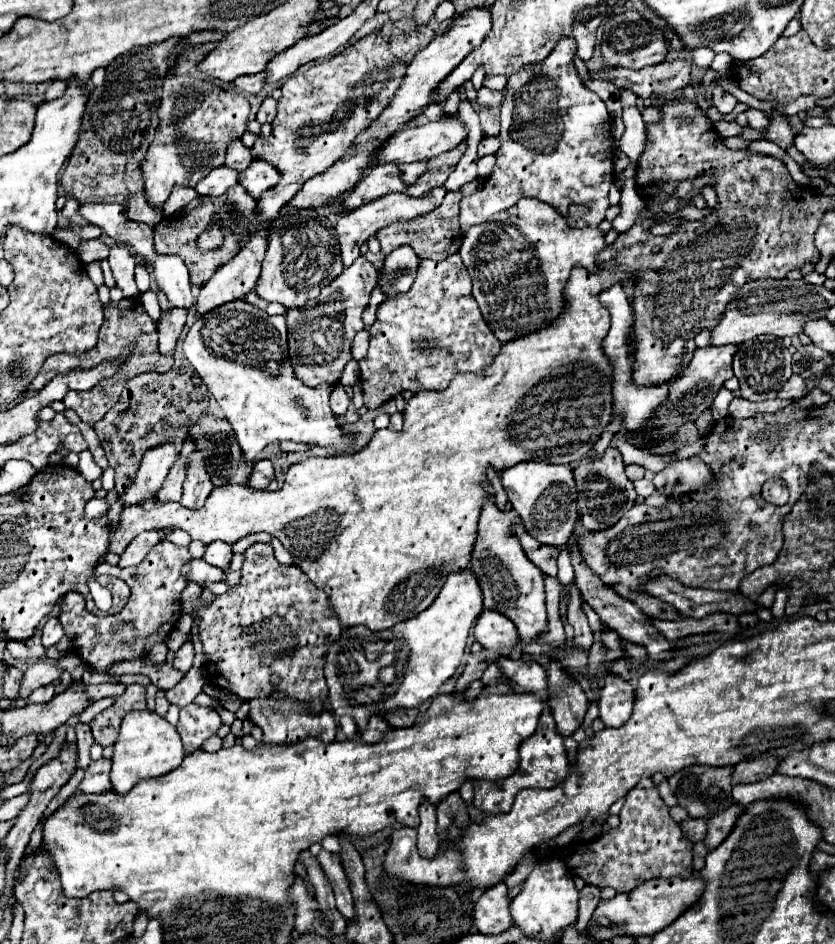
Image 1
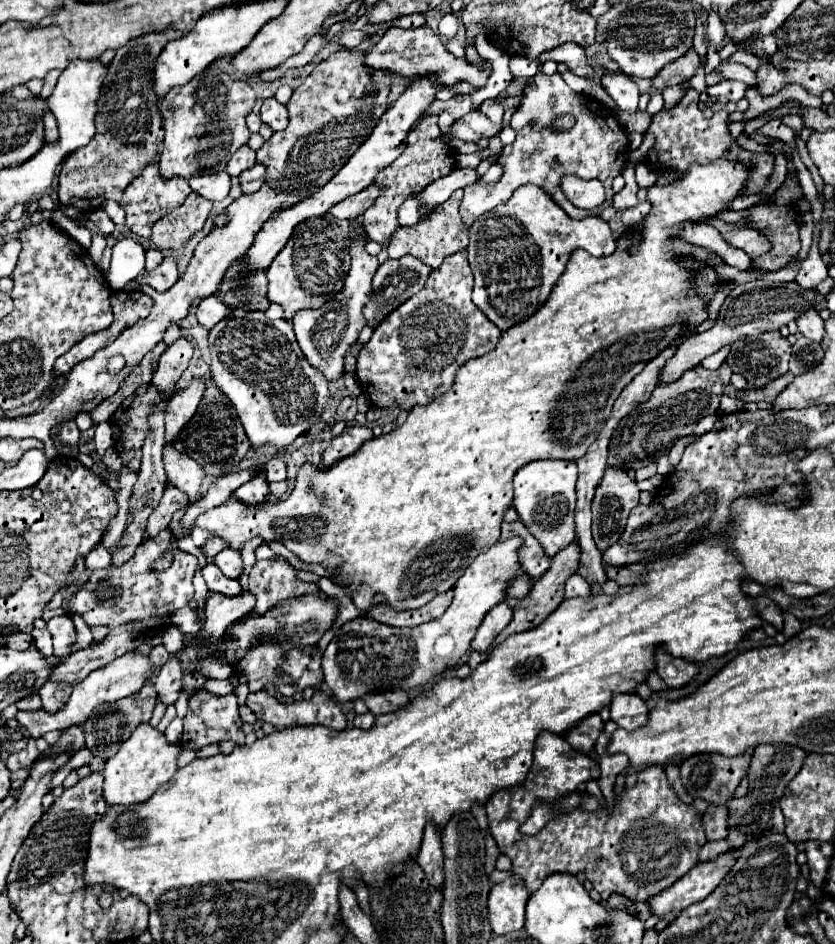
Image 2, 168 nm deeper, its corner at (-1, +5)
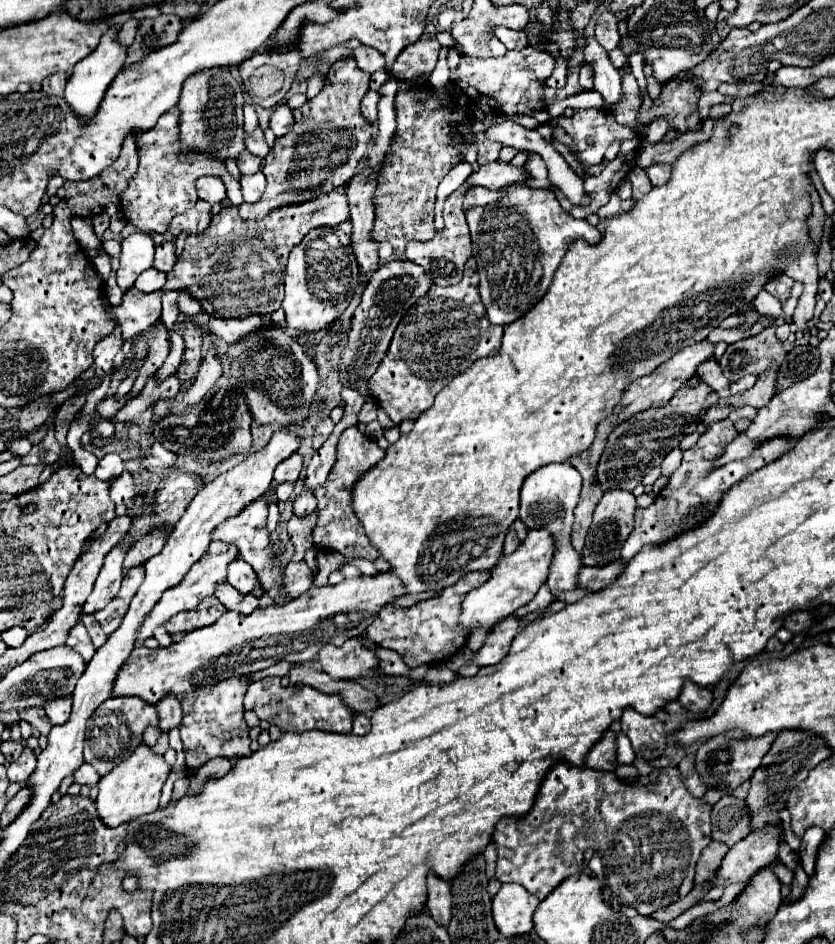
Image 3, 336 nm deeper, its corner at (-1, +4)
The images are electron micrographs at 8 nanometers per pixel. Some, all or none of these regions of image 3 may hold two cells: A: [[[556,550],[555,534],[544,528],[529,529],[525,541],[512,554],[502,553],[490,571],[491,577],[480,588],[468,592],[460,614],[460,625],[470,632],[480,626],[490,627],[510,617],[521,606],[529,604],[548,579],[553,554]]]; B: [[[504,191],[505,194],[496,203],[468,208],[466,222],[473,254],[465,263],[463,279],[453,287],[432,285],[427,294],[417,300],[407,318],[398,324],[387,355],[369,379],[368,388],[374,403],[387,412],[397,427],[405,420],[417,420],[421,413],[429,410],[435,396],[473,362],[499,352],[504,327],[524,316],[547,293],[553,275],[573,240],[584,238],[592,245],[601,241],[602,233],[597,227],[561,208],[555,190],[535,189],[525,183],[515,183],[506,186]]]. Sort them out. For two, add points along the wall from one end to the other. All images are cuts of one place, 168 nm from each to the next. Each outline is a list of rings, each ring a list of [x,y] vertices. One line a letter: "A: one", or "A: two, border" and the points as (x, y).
A: one
B: two, border (471, 257), (475, 260), (480, 300), (485, 307), (486, 316), (492, 323), (503, 327)

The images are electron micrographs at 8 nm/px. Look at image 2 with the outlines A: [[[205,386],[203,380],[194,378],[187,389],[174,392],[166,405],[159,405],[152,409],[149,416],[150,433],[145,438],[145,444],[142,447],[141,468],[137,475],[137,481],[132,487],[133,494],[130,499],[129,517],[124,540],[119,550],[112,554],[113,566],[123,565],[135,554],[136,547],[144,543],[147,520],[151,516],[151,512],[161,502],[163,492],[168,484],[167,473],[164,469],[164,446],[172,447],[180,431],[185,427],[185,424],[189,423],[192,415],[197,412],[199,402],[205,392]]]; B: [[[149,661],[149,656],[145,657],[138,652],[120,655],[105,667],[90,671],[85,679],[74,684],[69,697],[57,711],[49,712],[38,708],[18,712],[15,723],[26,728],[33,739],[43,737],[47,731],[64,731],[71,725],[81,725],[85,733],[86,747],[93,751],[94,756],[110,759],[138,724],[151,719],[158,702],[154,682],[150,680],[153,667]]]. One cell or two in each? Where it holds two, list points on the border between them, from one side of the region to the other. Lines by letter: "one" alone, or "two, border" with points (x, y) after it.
A: two, border (165, 405), (163, 408), (163, 437), (165, 445)
B: two, border (149, 680), (128, 696), (119, 698), (115, 702), (101, 703), (88, 716), (83, 725)

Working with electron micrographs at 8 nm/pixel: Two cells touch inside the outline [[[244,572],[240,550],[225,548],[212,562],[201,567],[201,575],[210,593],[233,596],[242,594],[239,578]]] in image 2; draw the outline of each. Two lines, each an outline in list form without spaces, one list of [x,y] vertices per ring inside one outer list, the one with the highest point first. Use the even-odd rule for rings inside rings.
[[[225,548],[215,555],[213,561],[222,575],[230,579],[239,579],[244,572],[240,550]]]
[[[214,561],[201,567],[201,575],[210,593],[222,593],[222,595],[226,596],[242,594],[239,579],[230,579],[222,575],[222,572],[215,566]]]

